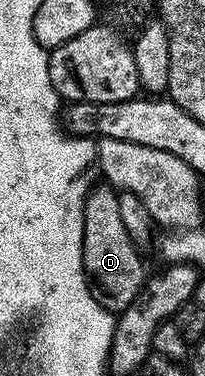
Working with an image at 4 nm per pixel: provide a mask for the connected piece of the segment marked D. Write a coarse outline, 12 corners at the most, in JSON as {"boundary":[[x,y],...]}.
{"boundary":[[95,185],[84,204],[82,266],[111,312],[142,291],[139,248],[118,195]]}

